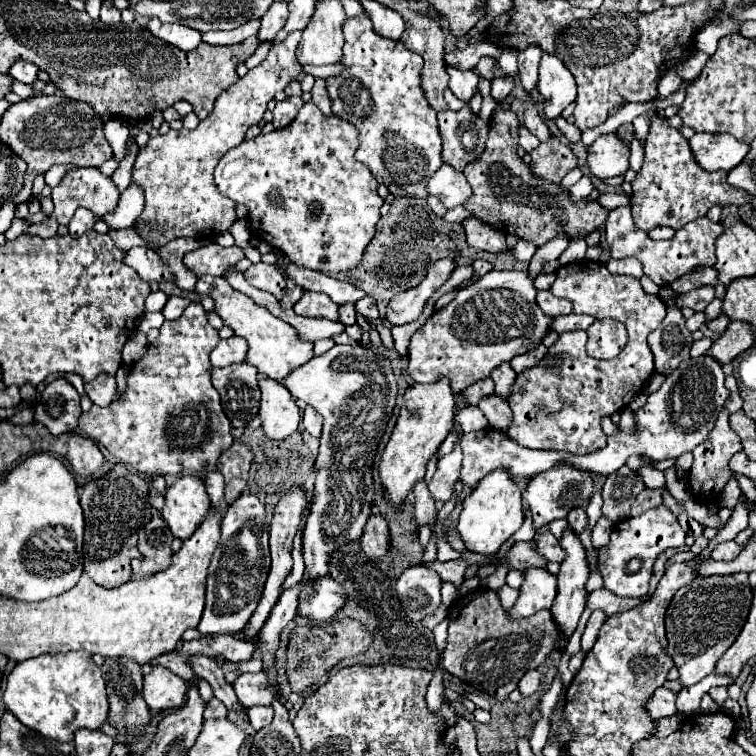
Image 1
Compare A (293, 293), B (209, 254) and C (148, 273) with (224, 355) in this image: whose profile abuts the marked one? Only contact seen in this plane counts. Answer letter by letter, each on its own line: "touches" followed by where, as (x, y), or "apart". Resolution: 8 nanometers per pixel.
A: apart
B: apart
C: apart

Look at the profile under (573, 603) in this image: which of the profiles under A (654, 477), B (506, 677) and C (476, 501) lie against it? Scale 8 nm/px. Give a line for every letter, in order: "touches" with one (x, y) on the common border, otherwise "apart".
A: apart
B: touches (558, 624)
C: apart

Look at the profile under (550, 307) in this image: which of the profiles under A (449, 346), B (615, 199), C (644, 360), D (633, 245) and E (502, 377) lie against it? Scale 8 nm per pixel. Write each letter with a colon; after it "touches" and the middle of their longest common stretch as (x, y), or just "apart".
A: touches (540, 308)
B: apart
C: touches (563, 297)
D: apart
E: apart

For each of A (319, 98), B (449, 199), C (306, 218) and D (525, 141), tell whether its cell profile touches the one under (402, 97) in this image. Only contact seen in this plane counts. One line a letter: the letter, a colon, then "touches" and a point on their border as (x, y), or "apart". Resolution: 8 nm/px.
A: touches (330, 98)
B: touches (431, 176)
C: touches (358, 147)
D: apart

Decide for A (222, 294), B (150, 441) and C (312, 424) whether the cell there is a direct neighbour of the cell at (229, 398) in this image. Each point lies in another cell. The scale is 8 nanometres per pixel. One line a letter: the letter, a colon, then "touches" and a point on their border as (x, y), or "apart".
A: touches (253, 366)
B: touches (219, 398)
C: apart

